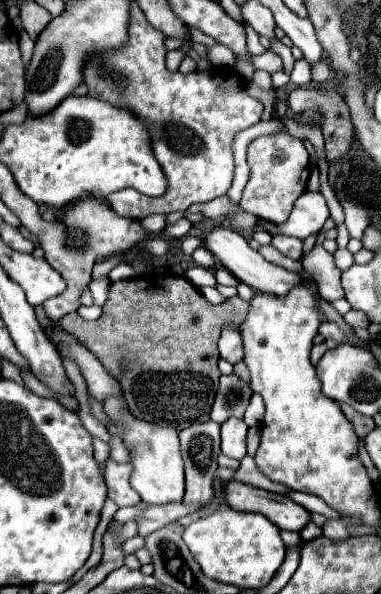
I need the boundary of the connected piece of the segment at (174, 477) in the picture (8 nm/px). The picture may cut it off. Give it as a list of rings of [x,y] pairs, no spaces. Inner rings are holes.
[[[109,396],[105,400],[105,414],[123,428],[123,444],[129,450],[129,462],[133,464],[131,486],[147,504],[167,504],[183,500],[185,494],[185,472],[179,450],[179,432],[175,428],[163,428],[159,424],[147,424],[145,420],[135,420],[129,408],[119,400]]]

